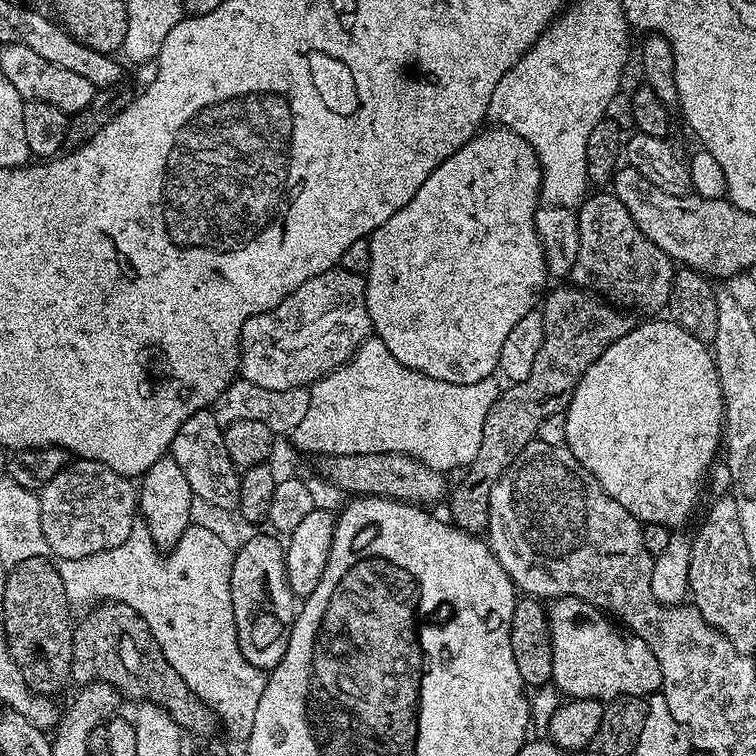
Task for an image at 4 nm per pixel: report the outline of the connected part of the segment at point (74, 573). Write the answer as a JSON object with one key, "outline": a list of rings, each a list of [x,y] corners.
{"outline":[[[137,522],[130,530],[130,538],[126,538],[126,542],[122,542],[122,546],[114,546],[114,550],[102,550],[98,554],[90,554],[90,558],[60,560],[58,567],[60,569],[60,577],[62,578],[62,586],[66,586],[66,598],[69,605],[88,604],[87,606],[92,606],[97,602],[111,602],[113,604],[130,606],[130,610],[138,613],[146,622],[154,642],[158,642],[166,662],[170,662],[170,666],[174,666],[174,670],[178,670],[178,678],[182,678],[182,682],[186,682],[186,686],[203,704],[207,704],[215,712],[216,719],[222,725],[222,728],[225,728],[234,739],[244,742],[247,741],[250,730],[254,730],[254,713],[258,710],[258,702],[262,699],[262,690],[264,689],[266,676],[261,669],[250,666],[250,662],[246,662],[246,658],[238,646],[238,630],[234,622],[234,602],[230,598],[230,574],[232,573],[233,555],[232,549],[226,546],[217,535],[212,534],[208,530],[191,526],[182,534],[181,540],[165,554],[157,547],[155,541],[152,540],[151,532],[147,525],[144,522]]]}

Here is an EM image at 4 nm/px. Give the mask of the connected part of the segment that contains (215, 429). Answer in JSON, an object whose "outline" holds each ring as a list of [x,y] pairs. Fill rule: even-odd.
{"outline":[[[211,410],[196,412],[178,430],[174,438],[170,455],[178,466],[182,468],[193,496],[204,498],[213,506],[220,506],[225,510],[240,507],[240,478],[234,461],[226,454],[224,428],[214,418]]]}

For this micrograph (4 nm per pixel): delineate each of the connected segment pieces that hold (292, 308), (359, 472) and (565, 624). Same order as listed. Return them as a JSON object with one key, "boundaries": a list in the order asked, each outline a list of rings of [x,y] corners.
{"boundaries":[[[[337,266],[302,282],[302,286],[291,292],[278,307],[254,314],[242,326],[239,375],[258,386],[266,386],[266,390],[290,390],[311,386],[327,372],[345,364],[358,345],[369,339],[374,328],[368,313],[368,300],[364,297],[365,287],[364,276],[355,276]]],[[[379,452],[378,454],[342,454],[341,456],[329,456],[323,461],[324,468],[328,473],[326,473],[326,479],[328,483],[332,484],[334,487],[338,487],[345,494],[351,494],[353,497],[358,496],[385,496],[387,500],[403,500],[409,504],[414,504],[417,506],[432,506],[435,500],[443,501],[446,496],[446,488],[444,492],[444,480],[446,480],[445,473],[435,472],[433,468],[424,464],[420,460],[416,460],[413,456],[407,456],[406,454],[398,454],[397,452]]],[[[563,596],[547,605],[548,625],[551,628],[552,649],[554,650],[554,670],[551,683],[557,684],[565,697],[574,700],[599,700],[607,702],[619,696],[649,697],[662,688],[662,670],[654,650],[642,642],[642,638],[632,635],[623,627],[615,628],[613,621],[590,602],[573,596]]]]}

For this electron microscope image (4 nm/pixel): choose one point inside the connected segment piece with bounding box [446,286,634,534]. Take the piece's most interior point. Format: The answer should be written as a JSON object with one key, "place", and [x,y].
{"place":[579,326]}

